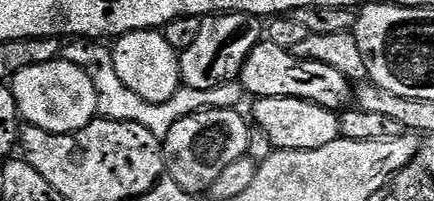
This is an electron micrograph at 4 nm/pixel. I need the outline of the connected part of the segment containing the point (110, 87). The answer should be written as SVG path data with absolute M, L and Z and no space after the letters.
M74 39L63 46L60 55L63 60L84 69L93 79L97 93L98 114L105 120L134 122L144 126L147 132L156 135L159 139L164 139L176 122L190 114L199 113L204 109L238 109L241 106L242 97L244 98L241 80L229 81L227 85L210 88L208 91L196 91L195 88L183 86L172 99L162 104L148 102L123 85L115 71L113 50L108 45L107 47L104 45L107 44L94 39Z

